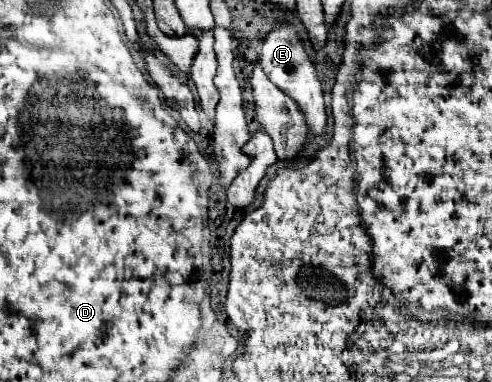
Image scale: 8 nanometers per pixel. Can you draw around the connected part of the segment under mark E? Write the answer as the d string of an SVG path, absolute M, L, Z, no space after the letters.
M278 23L264 39L262 49L260 49L260 63L264 67L264 73L268 75L268 79L280 87L282 91L286 91L296 103L298 107L304 111L306 115L306 123L314 133L324 133L324 125L326 125L326 107L324 107L324 99L322 99L322 85L316 73L314 63L310 61L306 49L304 49L304 41L300 39L298 31L294 25L290 23Z

